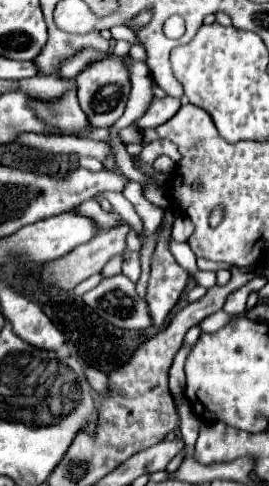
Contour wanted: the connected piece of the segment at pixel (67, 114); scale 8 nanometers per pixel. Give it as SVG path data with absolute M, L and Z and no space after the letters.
M70 88L62 98L50 102L42 102L38 98L28 98L28 102L34 114L42 118L42 122L50 122L50 126L58 126L58 130L62 130L62 134L66 136L90 132L90 122L78 104L74 88Z

